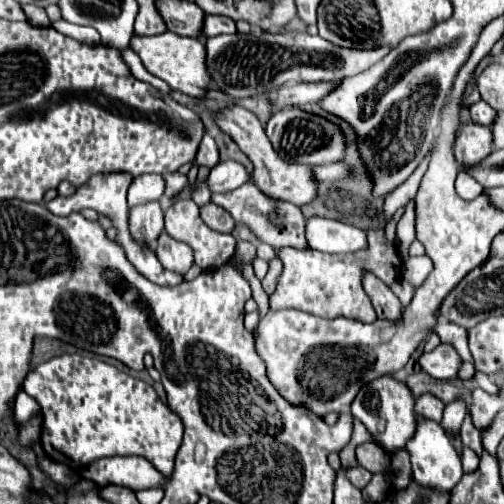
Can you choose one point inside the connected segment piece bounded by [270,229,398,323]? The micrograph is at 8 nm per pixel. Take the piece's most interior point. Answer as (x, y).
(328, 286)

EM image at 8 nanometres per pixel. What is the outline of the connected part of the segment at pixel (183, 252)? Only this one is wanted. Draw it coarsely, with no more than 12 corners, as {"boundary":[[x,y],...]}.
{"boundary":[[158,237],[154,253],[162,267],[184,275],[194,263],[192,249]]}

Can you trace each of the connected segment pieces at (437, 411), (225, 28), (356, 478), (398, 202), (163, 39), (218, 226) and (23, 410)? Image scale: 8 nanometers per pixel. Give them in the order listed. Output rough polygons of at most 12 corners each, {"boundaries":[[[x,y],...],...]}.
{"boundaries":[[[424,393],[414,407],[418,417],[442,421],[444,403]],[[206,15],[204,35],[238,33],[236,21],[224,15]],[[348,469],[346,477],[358,489],[366,487],[372,473],[366,469]],[[432,151],[402,185],[386,197],[388,219],[416,195]],[[134,35],[144,67],[174,91],[204,99],[214,81],[200,39]],[[214,203],[200,209],[204,223],[218,233],[236,227],[222,207]],[[16,395],[16,421],[26,423],[42,413],[30,395]]]}

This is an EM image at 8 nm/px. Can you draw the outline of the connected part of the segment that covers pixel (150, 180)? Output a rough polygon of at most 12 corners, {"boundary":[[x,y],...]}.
{"boundary":[[160,175],[134,177],[128,205],[158,201],[164,195]]}

